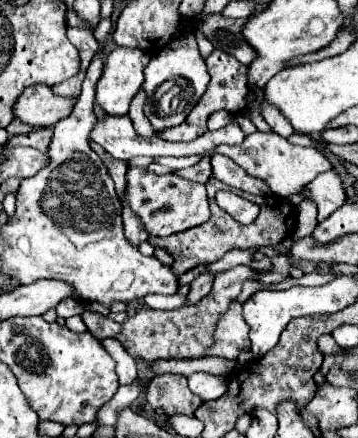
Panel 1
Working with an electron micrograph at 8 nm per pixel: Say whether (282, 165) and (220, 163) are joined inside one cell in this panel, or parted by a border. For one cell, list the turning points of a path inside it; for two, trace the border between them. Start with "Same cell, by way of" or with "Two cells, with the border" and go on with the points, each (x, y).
Two cells, with the border (210, 158), (216, 154), (230, 157), (234, 163), (240, 165), (250, 175), (265, 181), (267, 186), (273, 191), (273, 194)

